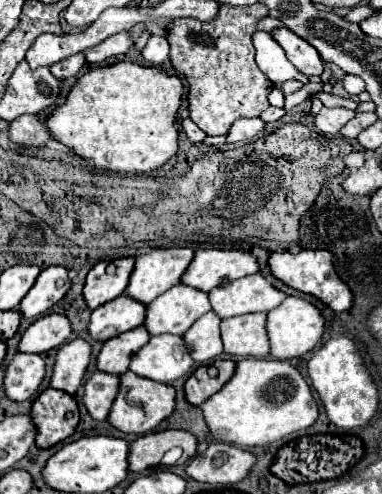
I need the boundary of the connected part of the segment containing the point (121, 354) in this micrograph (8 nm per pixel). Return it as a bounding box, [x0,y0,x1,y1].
[97,326,151,374]

